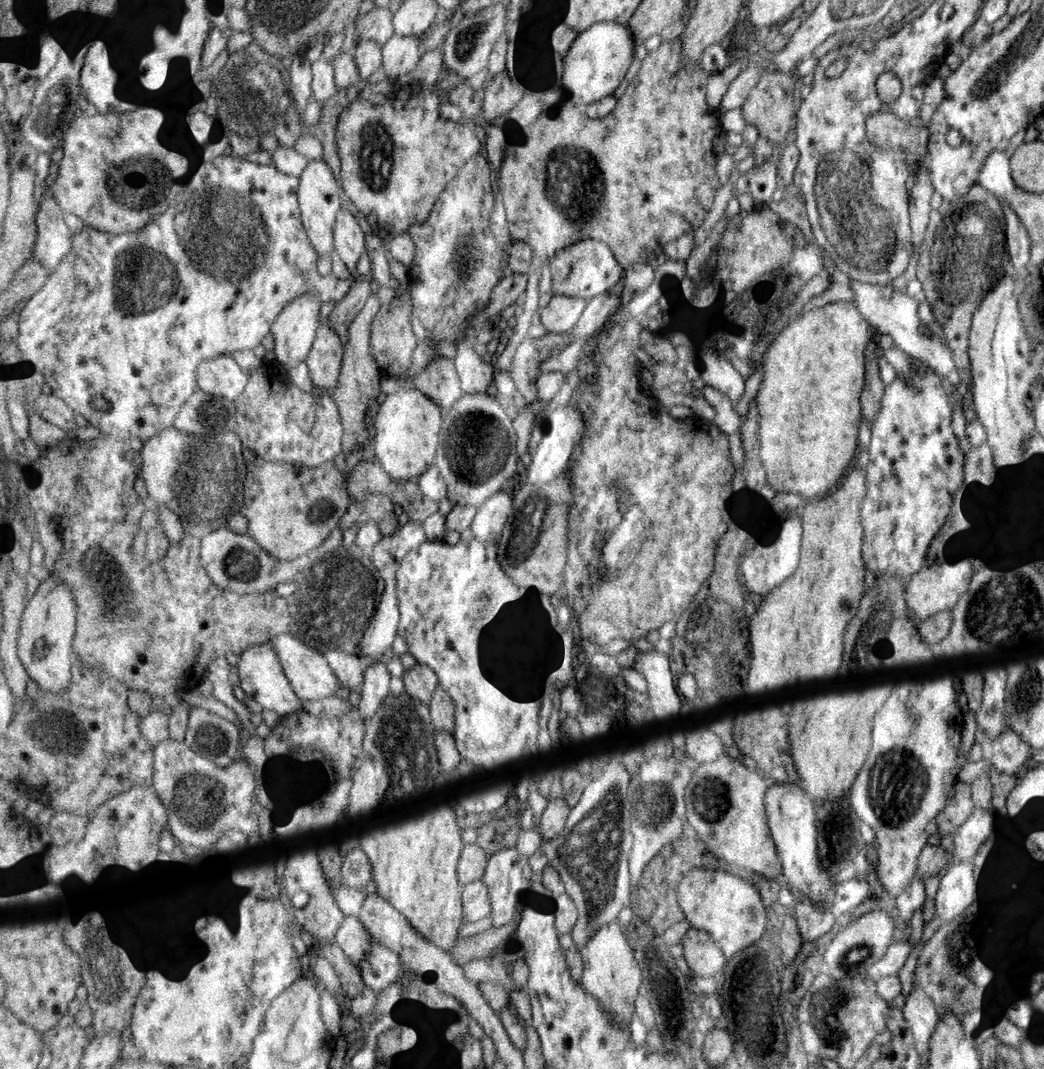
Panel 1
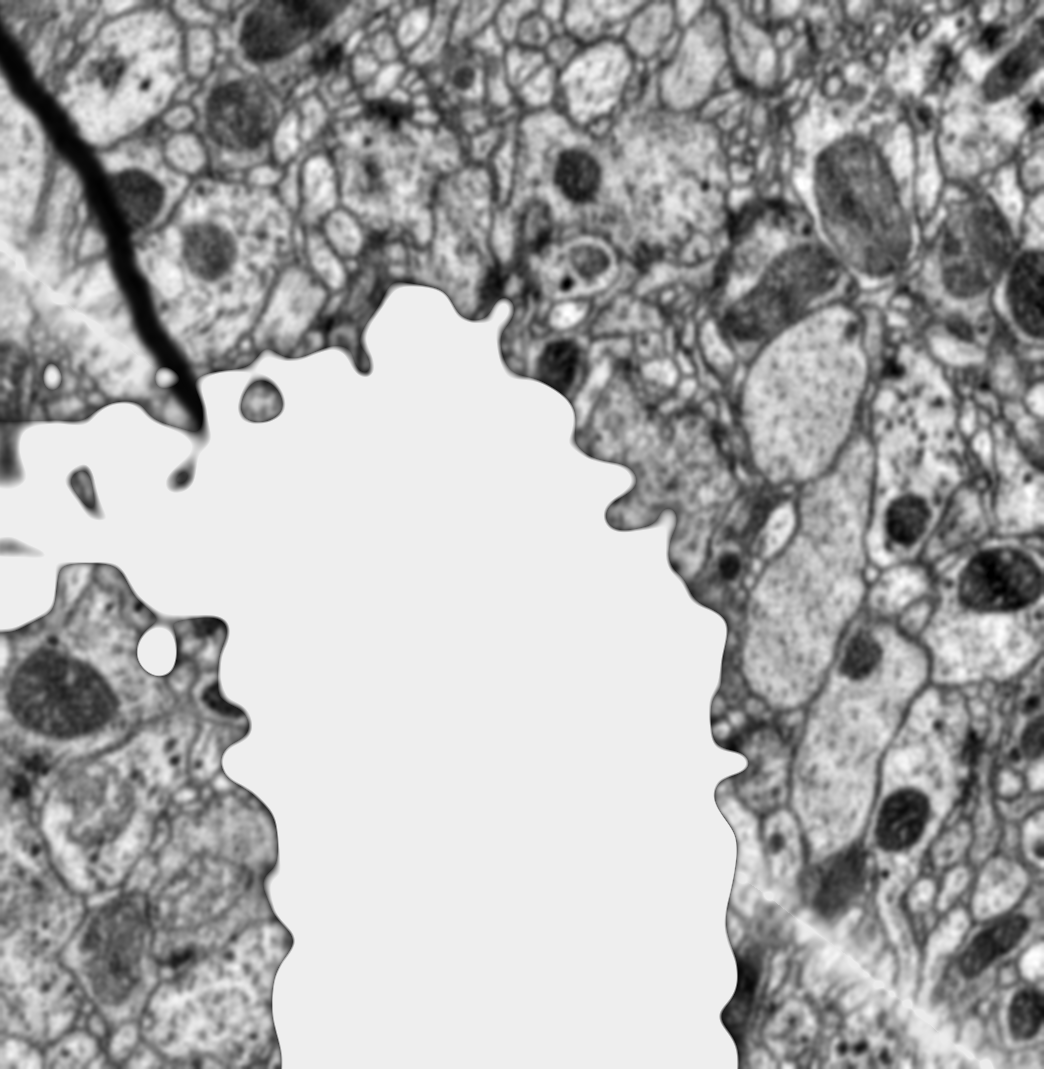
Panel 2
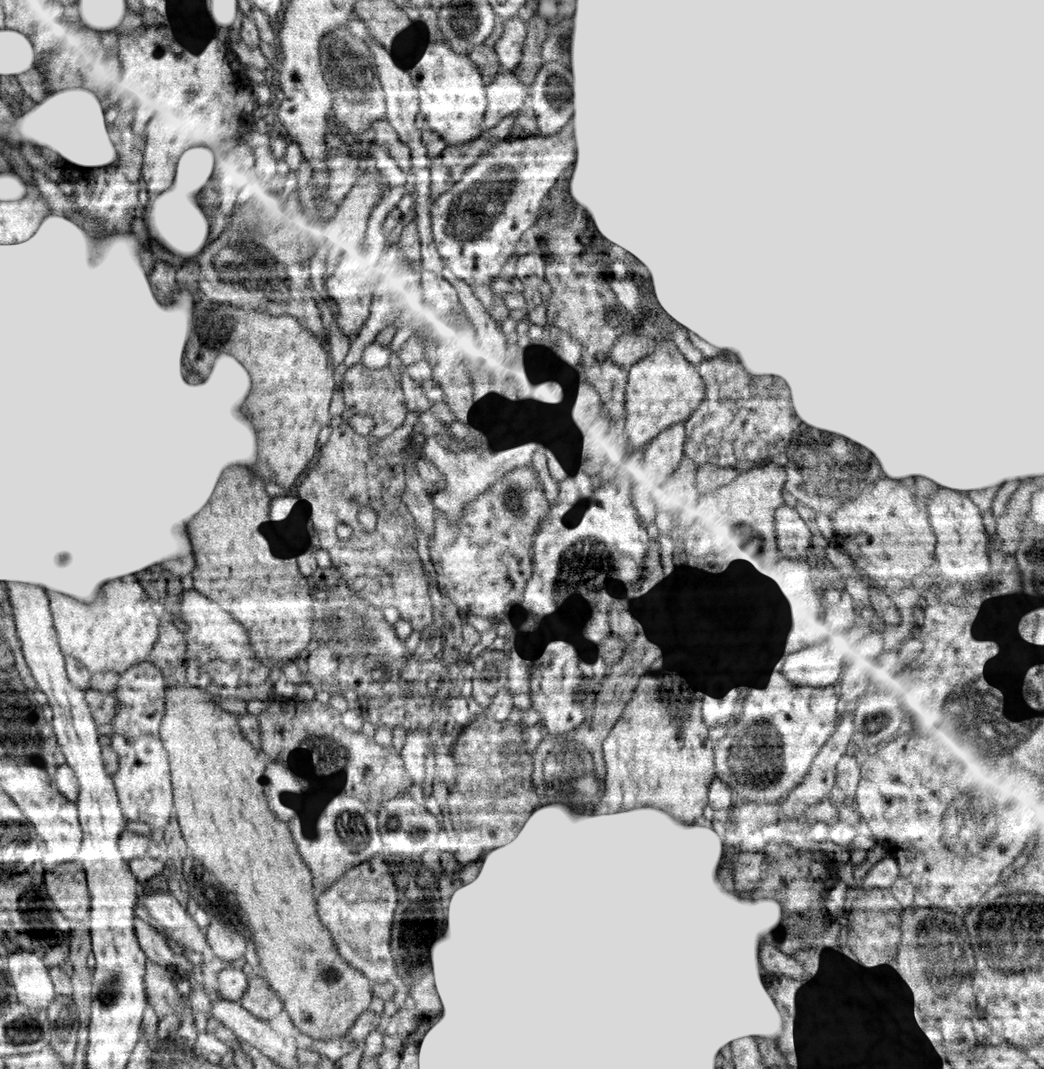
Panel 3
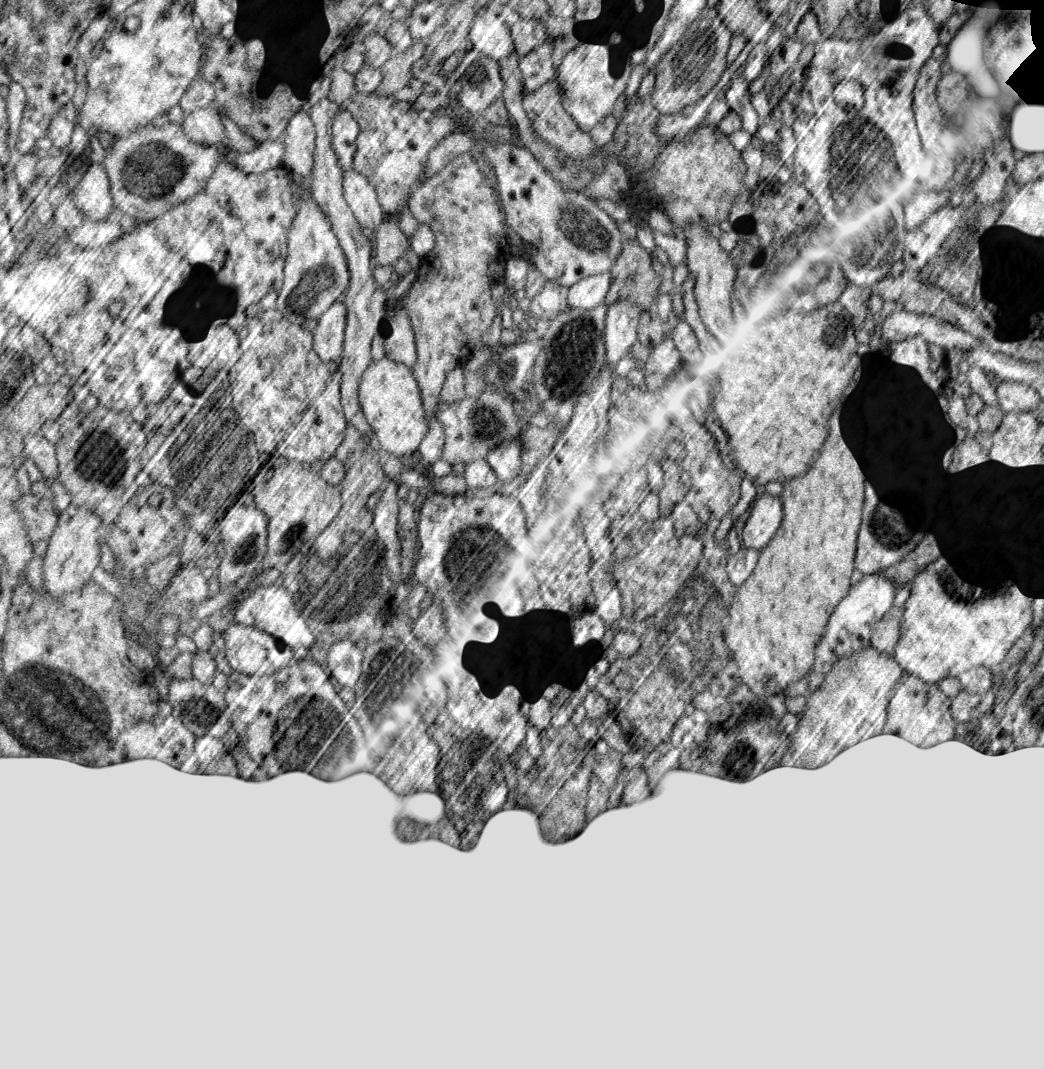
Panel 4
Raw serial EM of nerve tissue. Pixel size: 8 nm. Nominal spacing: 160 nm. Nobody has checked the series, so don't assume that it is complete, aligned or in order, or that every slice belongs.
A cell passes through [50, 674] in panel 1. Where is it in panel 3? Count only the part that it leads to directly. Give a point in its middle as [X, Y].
[961, 550]

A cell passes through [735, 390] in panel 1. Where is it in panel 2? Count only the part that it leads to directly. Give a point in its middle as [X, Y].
[718, 355]

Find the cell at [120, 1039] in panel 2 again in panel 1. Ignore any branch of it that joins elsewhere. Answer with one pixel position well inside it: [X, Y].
[102, 1052]

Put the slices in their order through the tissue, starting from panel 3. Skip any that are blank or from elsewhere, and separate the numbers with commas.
3, 4, 2, 1

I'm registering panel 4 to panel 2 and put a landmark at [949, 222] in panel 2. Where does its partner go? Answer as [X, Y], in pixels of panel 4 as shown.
[935, 222]

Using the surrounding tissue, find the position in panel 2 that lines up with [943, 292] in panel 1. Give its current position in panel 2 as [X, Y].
[946, 288]

